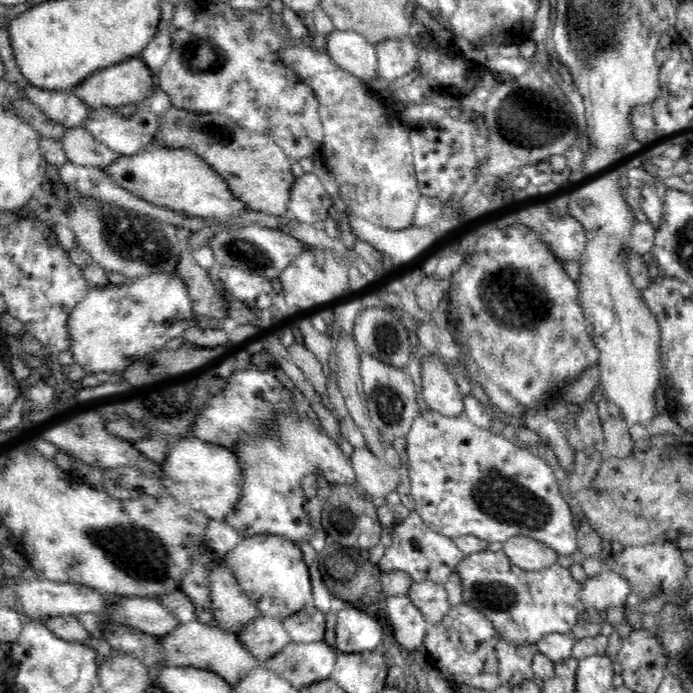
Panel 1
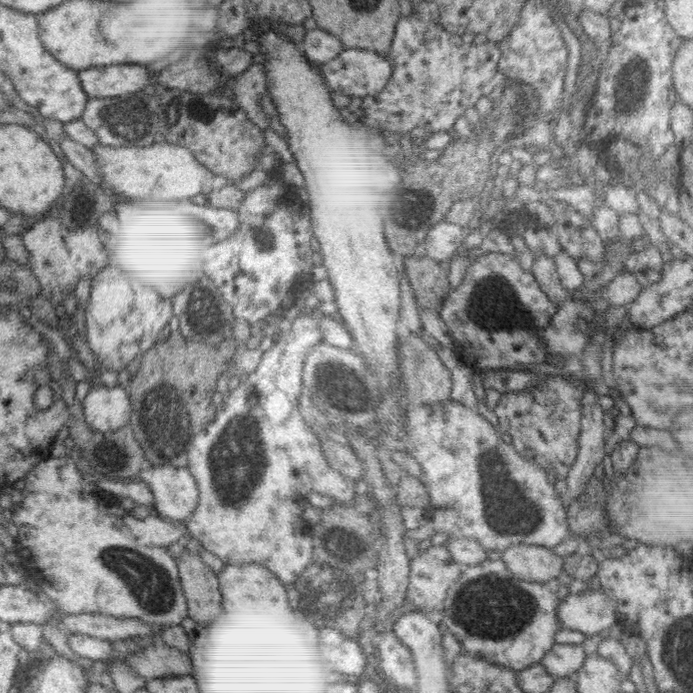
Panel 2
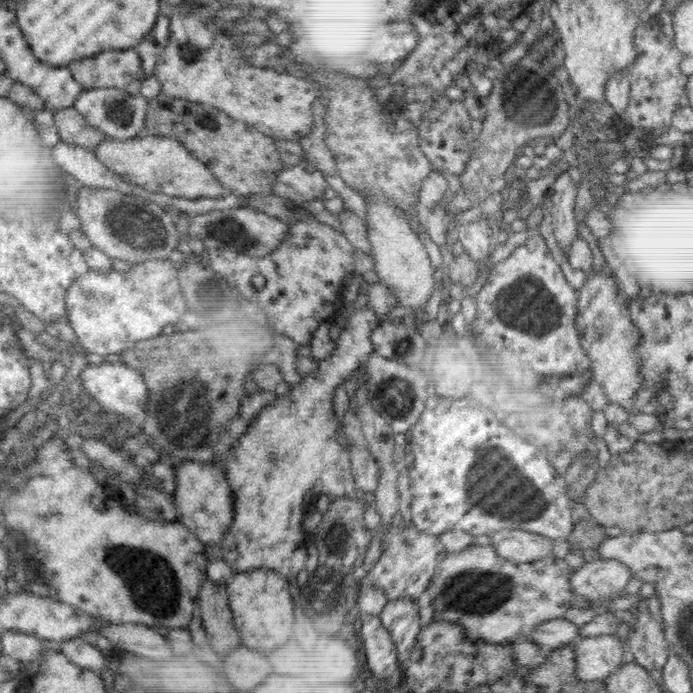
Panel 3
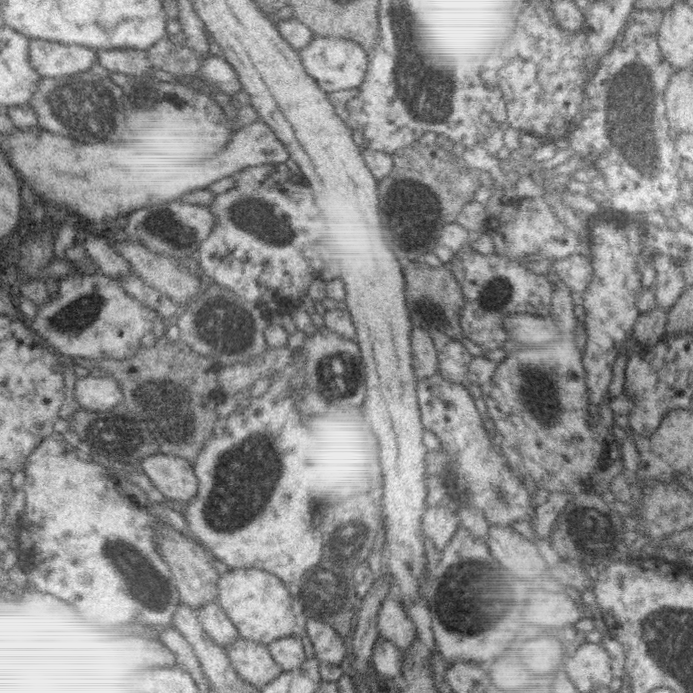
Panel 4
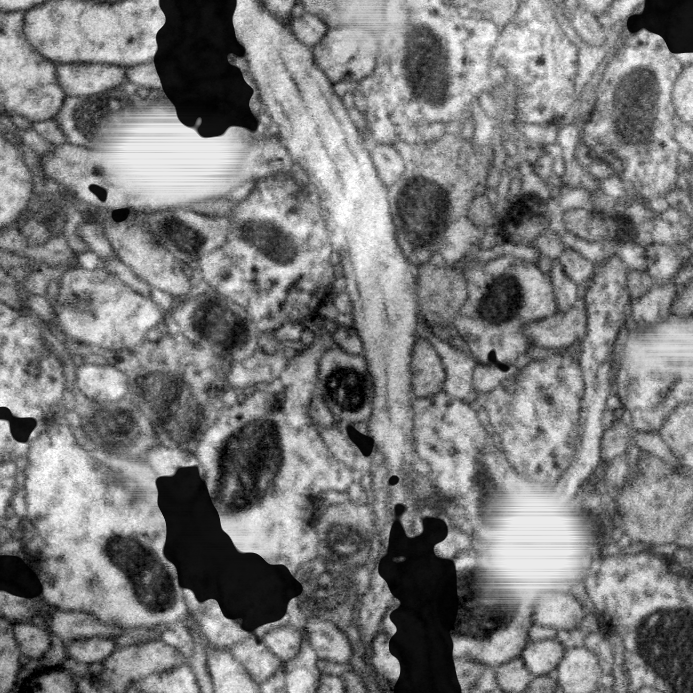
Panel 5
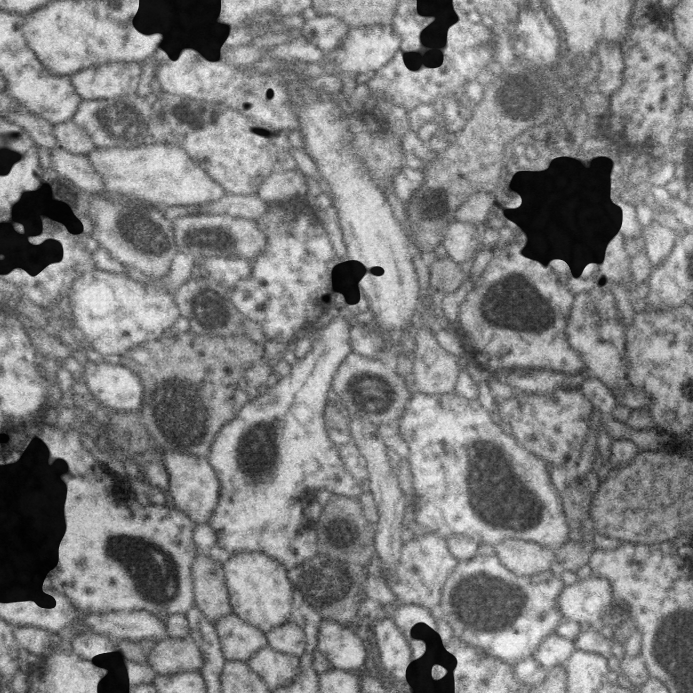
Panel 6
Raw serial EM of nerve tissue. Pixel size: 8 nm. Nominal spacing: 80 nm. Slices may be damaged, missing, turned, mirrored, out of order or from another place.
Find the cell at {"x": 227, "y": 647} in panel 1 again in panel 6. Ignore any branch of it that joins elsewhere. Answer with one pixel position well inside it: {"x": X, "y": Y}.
{"x": 171, "y": 656}

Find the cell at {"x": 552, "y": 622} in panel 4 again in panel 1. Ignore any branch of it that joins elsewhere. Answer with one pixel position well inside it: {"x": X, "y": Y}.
{"x": 609, "y": 591}

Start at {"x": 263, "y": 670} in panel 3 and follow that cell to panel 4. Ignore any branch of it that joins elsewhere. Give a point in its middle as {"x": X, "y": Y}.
{"x": 217, "y": 624}

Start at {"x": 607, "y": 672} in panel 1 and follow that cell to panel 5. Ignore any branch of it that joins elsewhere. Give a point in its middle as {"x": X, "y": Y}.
{"x": 580, "y": 673}

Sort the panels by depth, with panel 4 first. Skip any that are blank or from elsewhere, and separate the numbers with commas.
4, 5, 2, 6, 3, 1

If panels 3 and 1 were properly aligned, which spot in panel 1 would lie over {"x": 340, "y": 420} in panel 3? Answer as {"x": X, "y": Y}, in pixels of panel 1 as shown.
{"x": 333, "y": 415}

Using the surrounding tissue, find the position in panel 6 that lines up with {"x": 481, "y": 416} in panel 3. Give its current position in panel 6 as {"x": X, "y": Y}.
{"x": 476, "y": 415}

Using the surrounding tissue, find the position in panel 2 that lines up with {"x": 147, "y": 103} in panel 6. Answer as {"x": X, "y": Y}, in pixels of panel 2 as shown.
{"x": 158, "y": 102}

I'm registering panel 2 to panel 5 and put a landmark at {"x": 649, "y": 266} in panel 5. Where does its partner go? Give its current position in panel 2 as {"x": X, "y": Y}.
{"x": 638, "y": 280}

